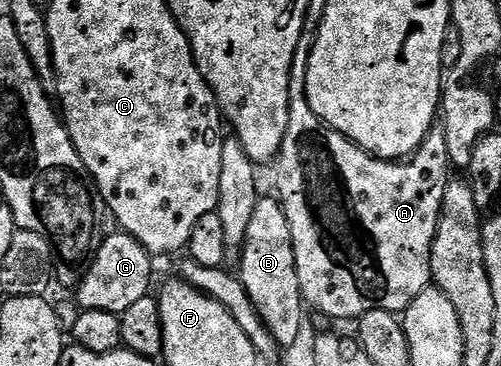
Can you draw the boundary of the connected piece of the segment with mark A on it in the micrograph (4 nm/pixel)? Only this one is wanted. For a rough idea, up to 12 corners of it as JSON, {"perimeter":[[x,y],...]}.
{"perimeter":[[292,82],[276,184],[305,301],[403,313],[454,165],[381,160]]}

